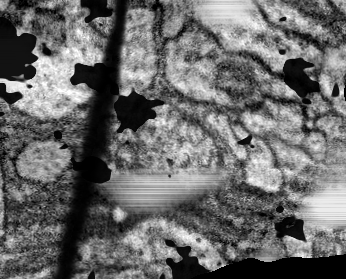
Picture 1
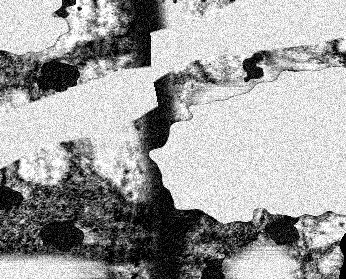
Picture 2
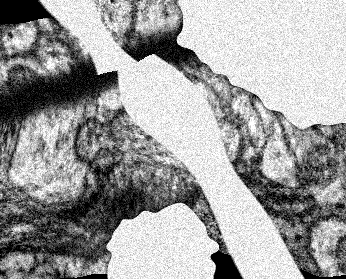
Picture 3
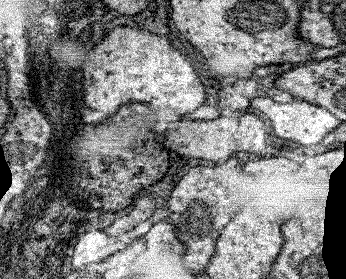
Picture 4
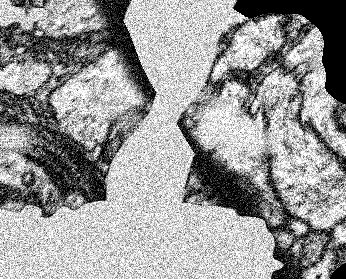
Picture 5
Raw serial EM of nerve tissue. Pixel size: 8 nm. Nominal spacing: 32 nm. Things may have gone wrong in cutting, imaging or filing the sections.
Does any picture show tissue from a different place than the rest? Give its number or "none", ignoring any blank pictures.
none

